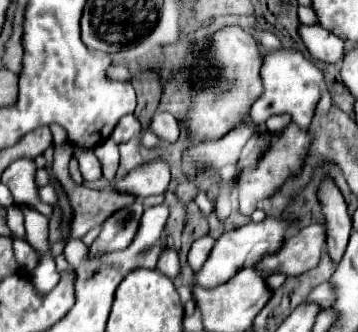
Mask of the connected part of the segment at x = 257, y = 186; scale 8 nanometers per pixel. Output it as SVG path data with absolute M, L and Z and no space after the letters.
M295 125L287 127L285 133L263 153L263 159L259 161L259 165L251 171L245 171L241 175L241 183L239 183L239 209L243 215L251 215L255 211L255 203L269 197L289 175L293 175L299 167L301 167L301 159L305 155L305 149L309 145L311 137L307 131L297 129Z

